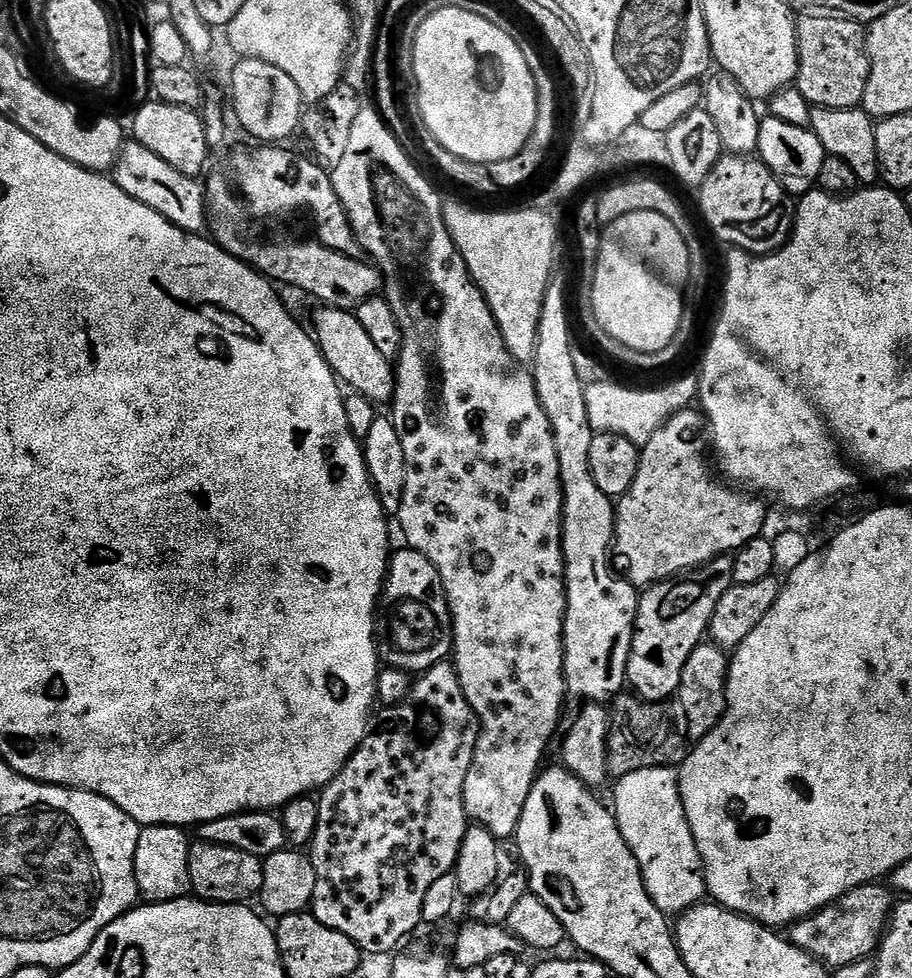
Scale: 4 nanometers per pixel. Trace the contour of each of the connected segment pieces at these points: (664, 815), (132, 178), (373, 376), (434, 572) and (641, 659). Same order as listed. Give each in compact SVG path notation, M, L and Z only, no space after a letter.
M664 767L634 768L619 777L610 807L622 838L626 838L626 846L630 846L634 858L638 858L640 873L654 906L665 916L676 918L705 899L706 872L680 797L677 769Z
M129 139L125 143L116 159L114 179L119 188L130 194L130 198L142 202L142 206L150 206L150 210L162 214L162 218L166 218L171 224L177 224L183 232L200 234L205 231L209 206L205 185L197 177L178 174L178 170L170 166L170 162L162 162L158 154L146 150L146 146L138 141Z
M325 306L317 309L312 316L313 325L311 324L314 339L337 380L341 385L348 387L349 384L352 387L349 389L355 395L365 396L373 405L387 405L396 388L394 368L389 357L384 356L382 350L378 350L378 346L370 338L370 334L366 334L366 326L358 322L355 311Z
M400 546L391 553L388 561L388 577L380 592L380 603L376 617L378 655L389 668L401 668L409 674L423 674L434 664L447 661L452 651L452 616L448 612L448 599L440 581L438 570L426 558L426 554L413 548Z
M700 570L693 571L691 575L684 574L679 578L664 580L660 584L651 585L640 592L640 605L638 606L638 614L636 615L636 629L632 632L632 653L628 656L628 675L626 677L627 687L633 688L635 695L644 702L656 702L652 700L668 700L671 701L675 697L676 691L680 688L680 675L686 666L686 658L690 658L690 654L705 639L706 633L709 631L712 623L712 615L718 606L718 602L728 593L730 584L720 576L703 576L705 573Z

